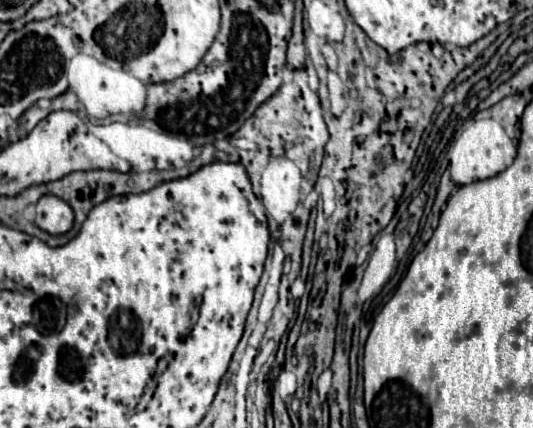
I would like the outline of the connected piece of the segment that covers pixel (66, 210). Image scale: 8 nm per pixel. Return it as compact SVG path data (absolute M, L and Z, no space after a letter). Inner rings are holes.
M46 194L36 202L36 220L42 230L48 234L64 234L72 228L74 212L66 200Z

